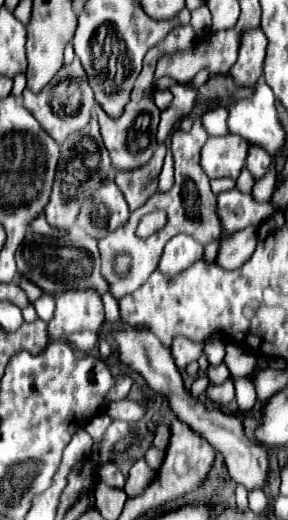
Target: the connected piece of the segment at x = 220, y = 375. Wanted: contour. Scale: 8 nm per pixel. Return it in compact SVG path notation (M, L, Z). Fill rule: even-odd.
M222 363L222 365L216 365L216 367L208 367L208 371L206 371L206 375L210 377L210 383L222 383L222 381L226 381L226 379L230 379L230 369L226 367L226 363Z

